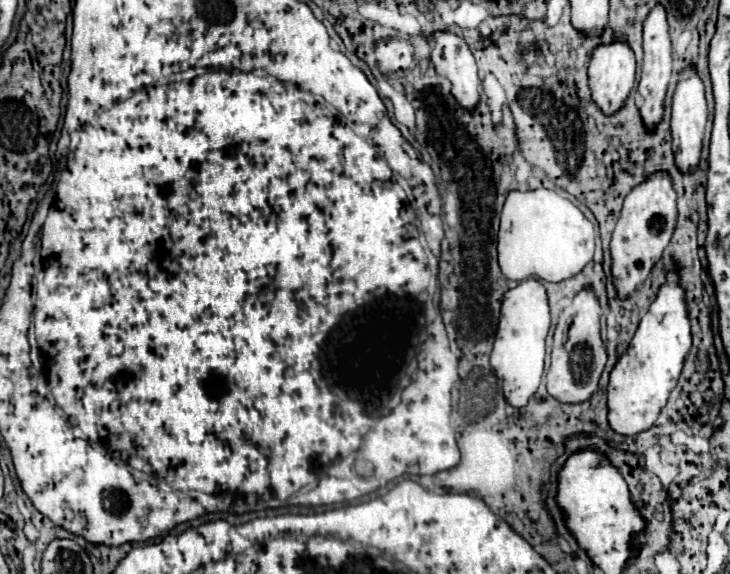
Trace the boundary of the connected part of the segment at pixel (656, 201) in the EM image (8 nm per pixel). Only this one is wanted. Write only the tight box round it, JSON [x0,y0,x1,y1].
[610,172,676,298]

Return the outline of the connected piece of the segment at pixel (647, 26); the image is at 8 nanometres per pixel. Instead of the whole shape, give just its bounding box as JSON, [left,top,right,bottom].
[638,6,672,132]

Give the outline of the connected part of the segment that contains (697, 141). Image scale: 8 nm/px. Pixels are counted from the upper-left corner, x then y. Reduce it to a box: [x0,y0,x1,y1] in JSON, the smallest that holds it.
[672,66,708,174]

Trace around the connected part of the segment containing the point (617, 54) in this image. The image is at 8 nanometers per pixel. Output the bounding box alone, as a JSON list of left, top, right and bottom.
[588,40,636,116]

